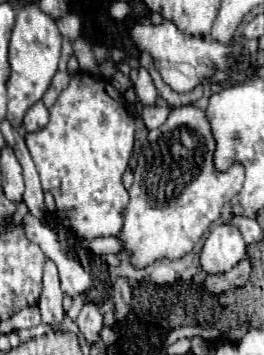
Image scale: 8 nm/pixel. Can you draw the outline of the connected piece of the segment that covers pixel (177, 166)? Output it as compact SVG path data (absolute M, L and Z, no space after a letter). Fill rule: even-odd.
M197 106L175 108L163 126L149 130L133 172L135 180L129 188L123 228L117 236L135 268L189 254L203 232L219 218L221 208L241 190L243 166L233 164L227 172L215 172L213 150L215 140L209 120Z

